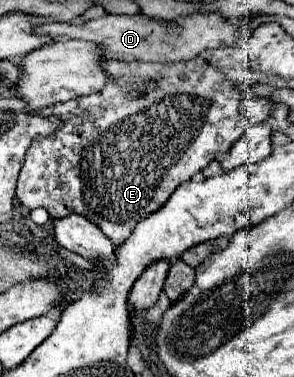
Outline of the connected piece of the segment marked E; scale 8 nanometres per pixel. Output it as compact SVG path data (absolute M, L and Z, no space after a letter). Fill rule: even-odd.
M236 46L204 50L198 58L170 64L102 60L102 70L110 76L104 90L34 112L40 116L58 116L62 128L58 128L54 136L34 138L20 170L16 196L28 210L46 208L50 218L62 218L70 212L80 214L120 246L134 226L144 216L162 208L182 182L190 180L220 154L228 152L246 128L270 118L276 104L270 96L256 94L250 88L236 88L240 78L234 66L246 62L246 58L242 48ZM148 82L154 82L154 88L142 94Z

